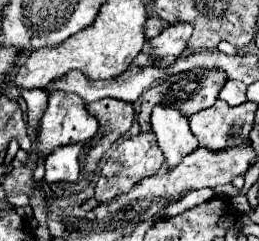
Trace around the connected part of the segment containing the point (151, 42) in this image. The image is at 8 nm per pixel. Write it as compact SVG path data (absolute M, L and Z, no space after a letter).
M188 23L168 25L158 37L148 39L142 51L148 53L158 67L164 67L180 57L180 53L188 47L190 35L192 35L192 25Z

